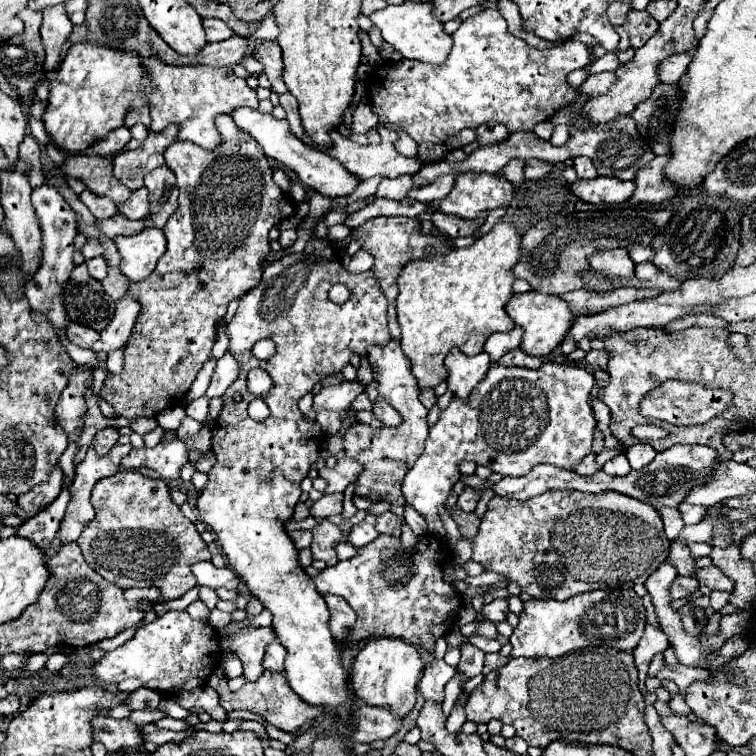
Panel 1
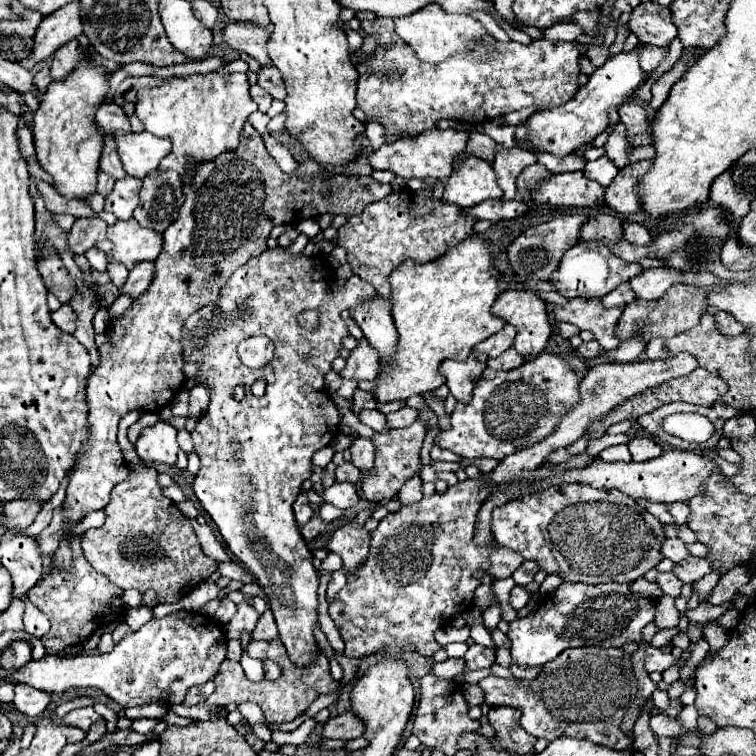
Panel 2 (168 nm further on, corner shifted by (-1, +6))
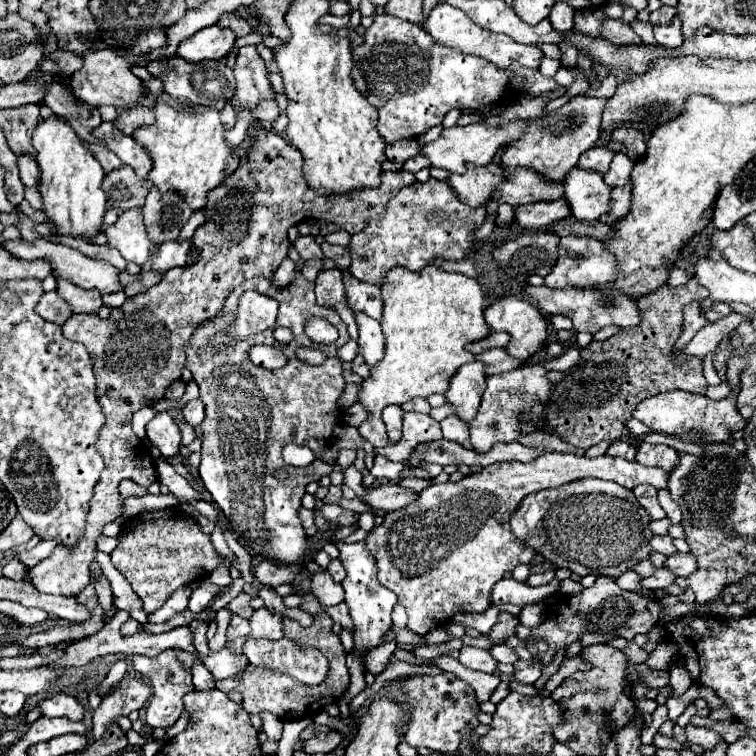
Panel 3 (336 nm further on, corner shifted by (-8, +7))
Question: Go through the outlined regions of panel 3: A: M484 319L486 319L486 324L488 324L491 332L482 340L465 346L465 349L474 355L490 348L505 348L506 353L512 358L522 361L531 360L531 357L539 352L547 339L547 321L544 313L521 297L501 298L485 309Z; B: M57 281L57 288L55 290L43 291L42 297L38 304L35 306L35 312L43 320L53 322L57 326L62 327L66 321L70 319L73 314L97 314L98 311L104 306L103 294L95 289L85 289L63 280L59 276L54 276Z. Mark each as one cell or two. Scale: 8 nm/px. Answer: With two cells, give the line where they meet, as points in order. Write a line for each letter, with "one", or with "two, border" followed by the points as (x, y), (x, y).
A: two, border (491, 331), (505, 331), (510, 336), (505, 347)
B: two, border (54, 291), (65, 301), (73, 313)

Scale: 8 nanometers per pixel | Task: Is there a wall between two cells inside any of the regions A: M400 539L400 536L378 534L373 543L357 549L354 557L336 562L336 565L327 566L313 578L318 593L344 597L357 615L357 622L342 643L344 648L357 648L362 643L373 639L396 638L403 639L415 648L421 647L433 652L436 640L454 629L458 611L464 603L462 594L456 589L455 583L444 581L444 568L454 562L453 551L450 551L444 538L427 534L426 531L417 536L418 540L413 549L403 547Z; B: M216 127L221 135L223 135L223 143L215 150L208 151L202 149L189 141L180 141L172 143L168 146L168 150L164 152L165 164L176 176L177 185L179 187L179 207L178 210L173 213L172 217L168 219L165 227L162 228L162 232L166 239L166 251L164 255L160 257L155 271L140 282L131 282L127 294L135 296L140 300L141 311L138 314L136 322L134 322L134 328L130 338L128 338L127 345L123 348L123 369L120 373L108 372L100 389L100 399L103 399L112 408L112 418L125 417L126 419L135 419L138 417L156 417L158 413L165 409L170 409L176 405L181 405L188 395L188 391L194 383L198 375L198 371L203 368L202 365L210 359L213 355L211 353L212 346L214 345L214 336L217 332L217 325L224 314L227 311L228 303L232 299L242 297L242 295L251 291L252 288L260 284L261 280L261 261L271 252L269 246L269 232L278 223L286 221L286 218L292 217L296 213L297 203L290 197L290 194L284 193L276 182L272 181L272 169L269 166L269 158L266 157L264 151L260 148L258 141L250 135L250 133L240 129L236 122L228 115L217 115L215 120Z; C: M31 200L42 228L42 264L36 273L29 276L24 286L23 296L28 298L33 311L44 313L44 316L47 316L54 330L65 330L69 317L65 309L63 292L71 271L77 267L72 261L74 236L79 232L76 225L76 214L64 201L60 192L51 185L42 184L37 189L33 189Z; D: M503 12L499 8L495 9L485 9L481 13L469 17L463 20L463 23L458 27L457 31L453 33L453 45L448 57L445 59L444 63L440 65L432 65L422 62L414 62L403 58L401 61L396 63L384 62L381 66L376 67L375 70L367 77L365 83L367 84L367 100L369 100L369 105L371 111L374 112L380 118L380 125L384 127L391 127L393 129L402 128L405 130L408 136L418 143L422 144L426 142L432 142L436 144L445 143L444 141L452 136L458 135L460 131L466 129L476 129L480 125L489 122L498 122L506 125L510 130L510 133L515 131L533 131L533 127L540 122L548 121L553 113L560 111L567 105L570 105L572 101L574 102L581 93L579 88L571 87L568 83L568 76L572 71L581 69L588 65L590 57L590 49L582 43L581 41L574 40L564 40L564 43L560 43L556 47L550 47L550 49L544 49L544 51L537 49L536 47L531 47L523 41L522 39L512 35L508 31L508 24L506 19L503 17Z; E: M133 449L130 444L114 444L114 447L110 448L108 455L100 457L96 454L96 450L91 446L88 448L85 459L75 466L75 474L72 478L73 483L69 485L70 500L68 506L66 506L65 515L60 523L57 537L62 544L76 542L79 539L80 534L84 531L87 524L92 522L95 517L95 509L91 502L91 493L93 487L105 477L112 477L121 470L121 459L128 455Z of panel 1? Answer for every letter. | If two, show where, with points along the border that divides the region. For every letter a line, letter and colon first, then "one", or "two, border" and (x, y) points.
A: one
B: one
C: one
D: one
E: one

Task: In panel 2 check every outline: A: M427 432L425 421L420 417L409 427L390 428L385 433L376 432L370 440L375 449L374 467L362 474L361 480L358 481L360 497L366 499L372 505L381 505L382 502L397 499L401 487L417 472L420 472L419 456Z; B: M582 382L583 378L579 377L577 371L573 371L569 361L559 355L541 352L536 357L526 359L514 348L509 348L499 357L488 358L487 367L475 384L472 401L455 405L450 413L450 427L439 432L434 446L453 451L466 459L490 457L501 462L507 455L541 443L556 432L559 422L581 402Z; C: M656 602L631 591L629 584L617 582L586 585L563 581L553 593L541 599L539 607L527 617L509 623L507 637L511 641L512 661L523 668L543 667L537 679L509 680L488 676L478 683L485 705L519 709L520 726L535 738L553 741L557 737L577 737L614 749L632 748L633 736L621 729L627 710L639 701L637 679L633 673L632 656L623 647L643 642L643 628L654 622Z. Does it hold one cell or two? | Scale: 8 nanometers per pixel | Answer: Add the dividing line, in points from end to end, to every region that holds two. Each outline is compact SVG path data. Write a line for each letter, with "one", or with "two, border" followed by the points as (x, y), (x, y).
A: one
B: two, border (527, 359), (509, 370), (487, 366)
C: two, border (622, 647), (594, 645), (570, 647), (541, 665)

